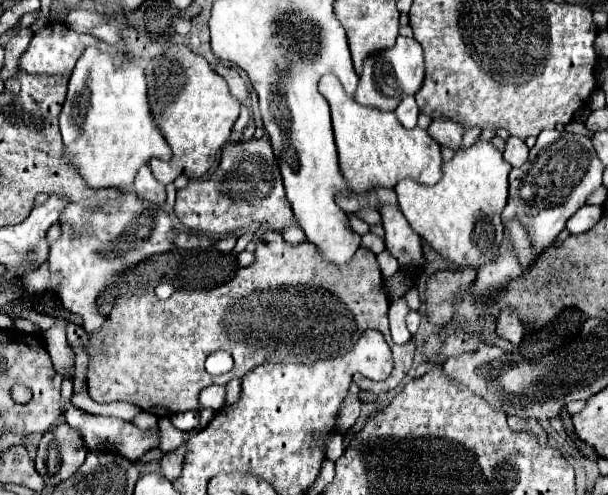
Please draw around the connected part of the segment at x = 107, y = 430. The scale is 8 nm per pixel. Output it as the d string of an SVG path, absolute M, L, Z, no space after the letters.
M65 403L65 421L81 431L81 437L85 437L87 449L89 451L97 451L97 453L105 453L105 451L113 451L119 453L123 457L127 457L129 461L137 461L141 459L149 449L159 447L159 427L143 431L139 427L135 427L129 421L123 419L115 419L115 417L101 417L101 415L91 415L85 413L81 409L77 409L73 403Z

